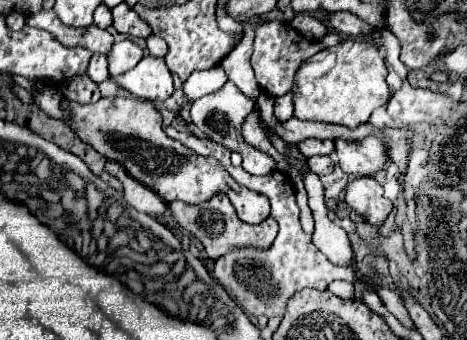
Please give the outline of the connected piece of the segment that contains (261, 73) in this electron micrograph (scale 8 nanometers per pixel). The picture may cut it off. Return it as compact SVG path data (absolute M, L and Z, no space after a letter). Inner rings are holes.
M264 21L262 25L258 25L254 29L254 53L252 53L252 69L256 73L256 81L258 85L270 93L272 97L284 95L292 89L294 83L294 73L296 69L314 53L318 53L320 49L324 49L324 45L312 41L312 39L304 39L298 31L294 31L290 25L286 25L284 21Z

